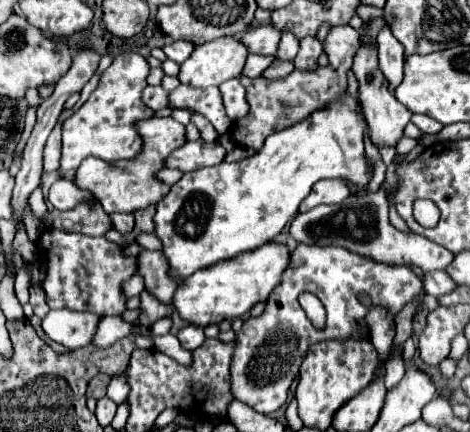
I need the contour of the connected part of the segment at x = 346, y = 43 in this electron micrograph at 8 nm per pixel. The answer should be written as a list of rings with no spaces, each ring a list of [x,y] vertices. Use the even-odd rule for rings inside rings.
[[[339,26],[333,28],[325,38],[325,54],[329,58],[327,66],[319,66],[311,72],[293,70],[289,76],[279,80],[265,80],[265,76],[249,78],[241,74],[239,82],[247,90],[247,102],[251,110],[243,120],[231,124],[231,130],[235,132],[235,142],[239,146],[251,146],[259,150],[269,134],[279,132],[289,124],[301,122],[311,112],[323,108],[329,100],[337,98],[347,88],[347,72],[353,66],[355,50],[359,50],[359,32],[351,26]],[[281,102],[287,102],[287,106],[281,106]]]

